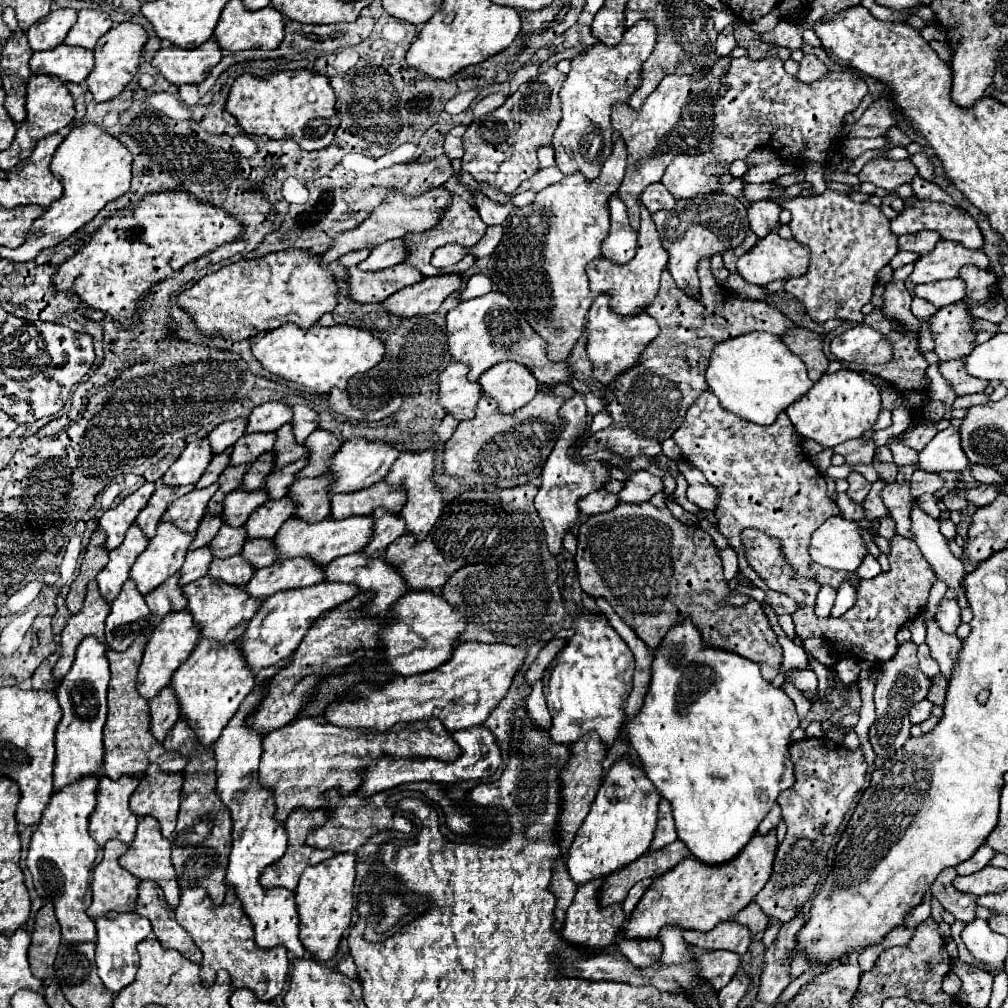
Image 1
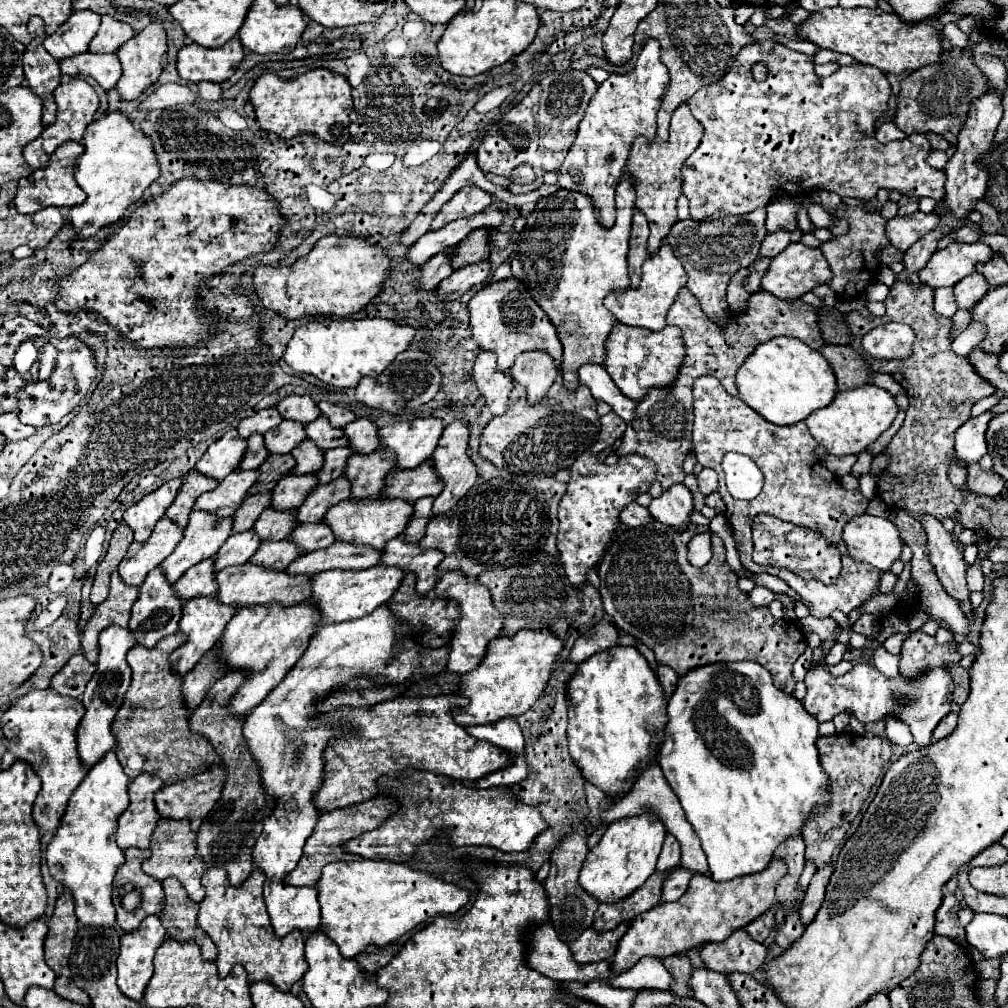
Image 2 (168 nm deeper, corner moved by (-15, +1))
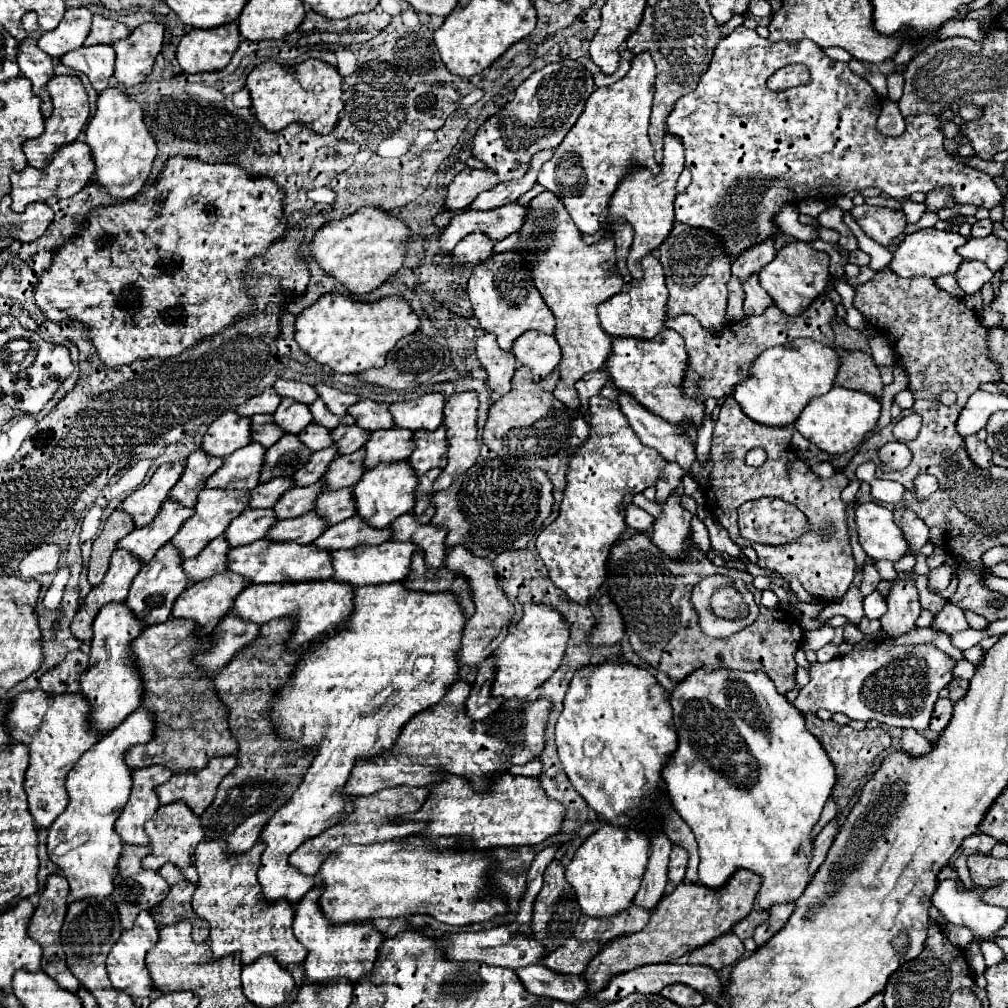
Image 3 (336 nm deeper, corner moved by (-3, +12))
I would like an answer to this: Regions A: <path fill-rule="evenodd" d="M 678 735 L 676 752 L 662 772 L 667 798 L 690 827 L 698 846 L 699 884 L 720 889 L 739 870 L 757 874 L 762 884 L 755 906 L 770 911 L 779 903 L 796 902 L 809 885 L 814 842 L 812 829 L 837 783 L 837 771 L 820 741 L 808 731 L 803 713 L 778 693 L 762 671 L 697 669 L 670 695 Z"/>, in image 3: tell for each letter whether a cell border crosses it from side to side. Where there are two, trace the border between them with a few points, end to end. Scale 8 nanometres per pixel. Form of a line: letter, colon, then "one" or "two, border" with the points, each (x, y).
A: one

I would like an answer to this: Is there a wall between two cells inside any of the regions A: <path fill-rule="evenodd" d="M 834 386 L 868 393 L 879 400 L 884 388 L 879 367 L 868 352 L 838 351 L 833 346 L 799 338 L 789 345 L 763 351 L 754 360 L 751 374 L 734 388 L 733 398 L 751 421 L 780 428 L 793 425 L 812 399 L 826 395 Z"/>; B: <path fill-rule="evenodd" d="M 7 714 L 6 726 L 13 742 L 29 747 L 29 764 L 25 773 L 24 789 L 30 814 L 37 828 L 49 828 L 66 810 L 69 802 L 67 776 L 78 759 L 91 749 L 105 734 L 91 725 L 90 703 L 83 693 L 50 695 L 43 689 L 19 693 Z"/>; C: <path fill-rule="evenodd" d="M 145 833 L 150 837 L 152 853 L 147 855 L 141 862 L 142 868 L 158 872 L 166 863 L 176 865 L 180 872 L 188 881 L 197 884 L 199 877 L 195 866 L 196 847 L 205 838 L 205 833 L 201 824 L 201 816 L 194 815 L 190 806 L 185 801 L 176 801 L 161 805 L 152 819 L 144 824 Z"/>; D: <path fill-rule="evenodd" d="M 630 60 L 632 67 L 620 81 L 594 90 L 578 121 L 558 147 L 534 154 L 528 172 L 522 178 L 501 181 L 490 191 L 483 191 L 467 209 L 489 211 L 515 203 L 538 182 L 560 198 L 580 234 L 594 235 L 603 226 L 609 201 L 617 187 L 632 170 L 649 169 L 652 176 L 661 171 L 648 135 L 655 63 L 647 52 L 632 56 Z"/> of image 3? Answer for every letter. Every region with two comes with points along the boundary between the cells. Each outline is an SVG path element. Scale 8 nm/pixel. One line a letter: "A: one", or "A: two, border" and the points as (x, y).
A: two, border (838, 351), (839, 366), (833, 380), (835, 385)
B: one
C: one
D: two, border (553, 150), (552, 156), (539, 169), (536, 175), (537, 181)

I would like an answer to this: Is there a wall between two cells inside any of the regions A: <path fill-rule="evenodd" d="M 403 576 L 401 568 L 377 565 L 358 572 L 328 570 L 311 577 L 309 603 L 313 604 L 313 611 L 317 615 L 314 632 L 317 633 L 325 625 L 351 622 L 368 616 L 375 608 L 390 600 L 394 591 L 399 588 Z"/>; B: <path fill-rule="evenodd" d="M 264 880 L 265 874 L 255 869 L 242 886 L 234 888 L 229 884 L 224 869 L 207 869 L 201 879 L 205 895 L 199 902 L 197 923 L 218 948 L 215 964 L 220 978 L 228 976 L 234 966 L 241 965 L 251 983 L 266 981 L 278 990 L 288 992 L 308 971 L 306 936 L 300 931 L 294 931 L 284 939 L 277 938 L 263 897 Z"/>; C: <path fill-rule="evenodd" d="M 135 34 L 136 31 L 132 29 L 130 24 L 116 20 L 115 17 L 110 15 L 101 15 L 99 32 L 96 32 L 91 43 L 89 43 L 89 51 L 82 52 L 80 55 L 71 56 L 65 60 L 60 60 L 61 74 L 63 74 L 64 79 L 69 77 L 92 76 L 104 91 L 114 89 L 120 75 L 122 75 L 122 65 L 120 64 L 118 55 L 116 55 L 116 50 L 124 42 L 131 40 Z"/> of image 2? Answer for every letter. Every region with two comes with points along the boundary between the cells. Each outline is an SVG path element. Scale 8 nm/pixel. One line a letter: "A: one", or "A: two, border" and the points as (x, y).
A: one
B: one
C: two, border (88, 51), (102, 53), (115, 53)

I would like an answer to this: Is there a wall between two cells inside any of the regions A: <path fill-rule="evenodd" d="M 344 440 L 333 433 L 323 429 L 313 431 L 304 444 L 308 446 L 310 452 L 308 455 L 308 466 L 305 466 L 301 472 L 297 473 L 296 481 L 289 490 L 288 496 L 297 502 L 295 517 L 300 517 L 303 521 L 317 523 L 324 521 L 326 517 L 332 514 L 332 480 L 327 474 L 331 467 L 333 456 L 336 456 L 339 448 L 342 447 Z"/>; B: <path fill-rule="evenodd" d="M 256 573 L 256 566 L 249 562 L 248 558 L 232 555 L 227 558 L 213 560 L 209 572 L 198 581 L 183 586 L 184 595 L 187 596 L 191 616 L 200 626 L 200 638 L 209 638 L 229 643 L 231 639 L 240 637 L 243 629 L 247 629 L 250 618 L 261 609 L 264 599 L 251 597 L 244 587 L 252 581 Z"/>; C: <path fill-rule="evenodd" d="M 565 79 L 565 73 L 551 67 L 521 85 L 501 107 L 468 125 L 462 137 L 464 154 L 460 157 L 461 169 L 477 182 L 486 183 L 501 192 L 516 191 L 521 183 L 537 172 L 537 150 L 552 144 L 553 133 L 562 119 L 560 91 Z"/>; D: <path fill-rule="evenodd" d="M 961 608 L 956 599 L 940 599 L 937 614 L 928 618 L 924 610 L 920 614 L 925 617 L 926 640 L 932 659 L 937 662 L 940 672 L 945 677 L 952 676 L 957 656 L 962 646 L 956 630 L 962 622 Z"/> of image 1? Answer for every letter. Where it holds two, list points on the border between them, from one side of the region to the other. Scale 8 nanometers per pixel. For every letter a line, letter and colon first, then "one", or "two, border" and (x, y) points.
A: two, border (326, 473), (318, 476), (302, 477), (296, 480)
B: two, border (207, 574), (230, 584), (241, 584), (243, 586)
C: one
D: two, border (933, 616), (943, 631), (954, 633)

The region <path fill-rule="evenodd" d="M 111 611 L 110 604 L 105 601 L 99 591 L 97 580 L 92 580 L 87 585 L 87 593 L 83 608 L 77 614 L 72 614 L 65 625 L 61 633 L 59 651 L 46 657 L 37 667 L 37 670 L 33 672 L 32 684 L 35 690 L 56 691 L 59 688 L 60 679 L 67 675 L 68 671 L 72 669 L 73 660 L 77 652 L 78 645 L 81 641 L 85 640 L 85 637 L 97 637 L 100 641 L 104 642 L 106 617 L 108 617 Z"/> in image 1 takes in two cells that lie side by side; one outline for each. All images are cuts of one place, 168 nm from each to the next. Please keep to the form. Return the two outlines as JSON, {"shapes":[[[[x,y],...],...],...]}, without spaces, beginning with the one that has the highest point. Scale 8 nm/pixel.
{"shapes":[[[[97,580],[90,581],[83,608],[79,613],[72,614],[61,633],[60,656],[53,669],[55,678],[65,677],[72,669],[78,645],[85,637],[97,637],[104,642],[106,617],[110,611],[110,604],[102,597]]],[[[59,651],[49,655],[49,657],[46,657],[41,665],[37,667],[37,670],[33,672],[33,689],[56,691],[56,689],[59,688],[60,679],[55,678],[53,675],[53,669],[55,668],[55,664],[57,664],[57,660],[59,660],[59,656]]]]}

